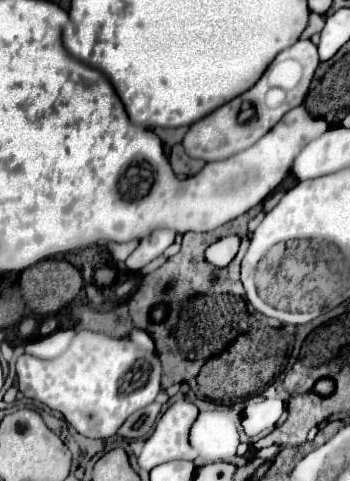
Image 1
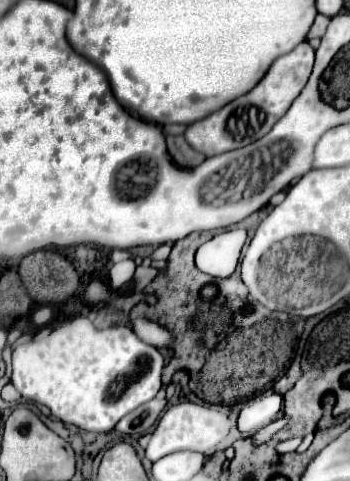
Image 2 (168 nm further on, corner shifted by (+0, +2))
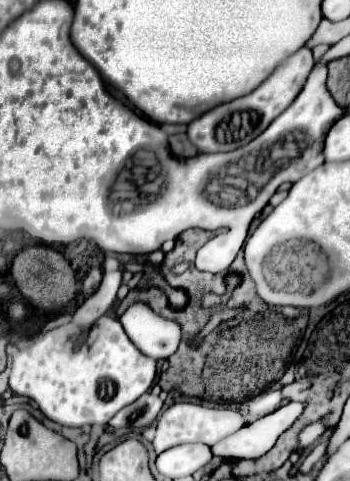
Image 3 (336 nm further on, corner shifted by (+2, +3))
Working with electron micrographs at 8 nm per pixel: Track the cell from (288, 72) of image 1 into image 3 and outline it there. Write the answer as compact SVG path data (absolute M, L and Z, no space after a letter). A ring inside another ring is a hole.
M300 48L296 54L288 56L270 78L266 78L254 92L250 92L248 96L236 98L232 102L220 104L212 110L208 110L206 114L202 114L200 118L192 120L188 124L188 138L190 142L198 148L198 152L232 152L244 144L248 144L250 140L254 140L258 134L262 134L270 122L280 116L290 104L292 100L300 94L310 70L314 68L314 58L310 48Z

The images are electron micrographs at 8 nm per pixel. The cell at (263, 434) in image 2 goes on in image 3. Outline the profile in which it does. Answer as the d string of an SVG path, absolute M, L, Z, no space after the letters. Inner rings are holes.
M288 402L286 406L266 414L246 426L242 426L232 436L220 440L212 446L212 454L224 460L244 460L244 458L260 458L264 456L278 440L278 436L290 428L296 418L302 414L302 402Z

